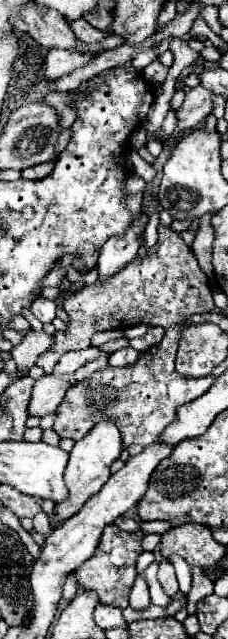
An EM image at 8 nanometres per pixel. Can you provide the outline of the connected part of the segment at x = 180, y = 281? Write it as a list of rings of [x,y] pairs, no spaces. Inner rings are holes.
[[[160,226],[158,228],[158,252],[132,260],[124,270],[114,274],[108,282],[96,282],[84,286],[76,294],[64,300],[64,310],[70,316],[68,330],[56,332],[52,348],[38,358],[38,366],[50,374],[62,354],[90,346],[90,336],[102,330],[116,330],[134,324],[170,328],[184,320],[184,316],[196,312],[212,312],[212,292],[208,288],[208,276],[200,270],[192,250],[180,238],[178,232]]]

